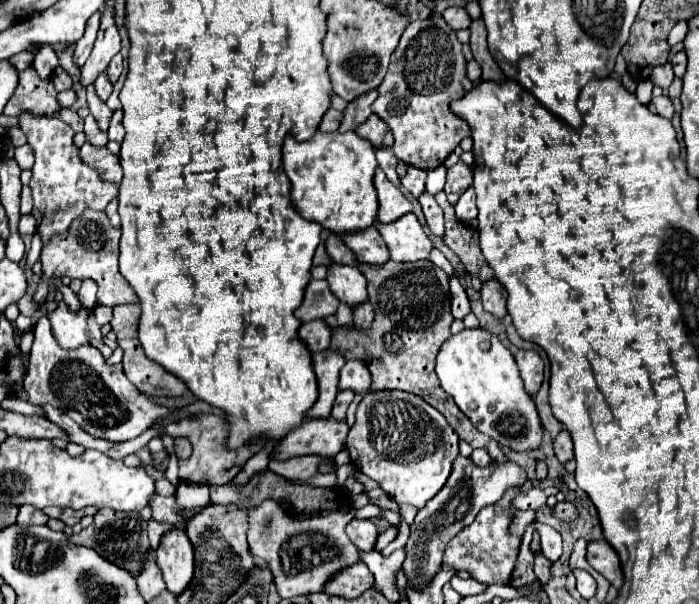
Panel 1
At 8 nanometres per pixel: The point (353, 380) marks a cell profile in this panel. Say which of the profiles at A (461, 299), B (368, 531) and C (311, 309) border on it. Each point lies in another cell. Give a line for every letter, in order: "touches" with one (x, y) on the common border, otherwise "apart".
A: apart
B: apart
C: apart

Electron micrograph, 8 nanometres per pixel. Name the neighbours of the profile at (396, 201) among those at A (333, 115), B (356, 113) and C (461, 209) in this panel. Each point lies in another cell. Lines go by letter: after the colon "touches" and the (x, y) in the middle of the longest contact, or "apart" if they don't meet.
A: apart
B: apart
C: apart

